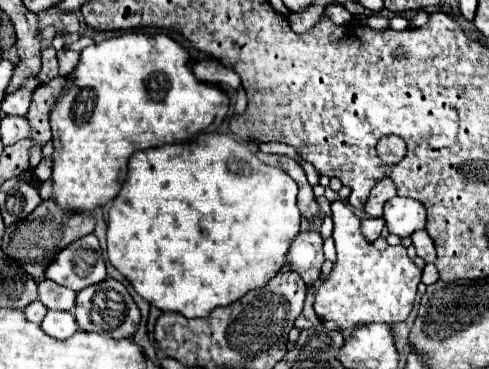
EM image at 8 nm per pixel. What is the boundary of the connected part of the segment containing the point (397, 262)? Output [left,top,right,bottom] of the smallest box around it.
[315,201,421,330]

